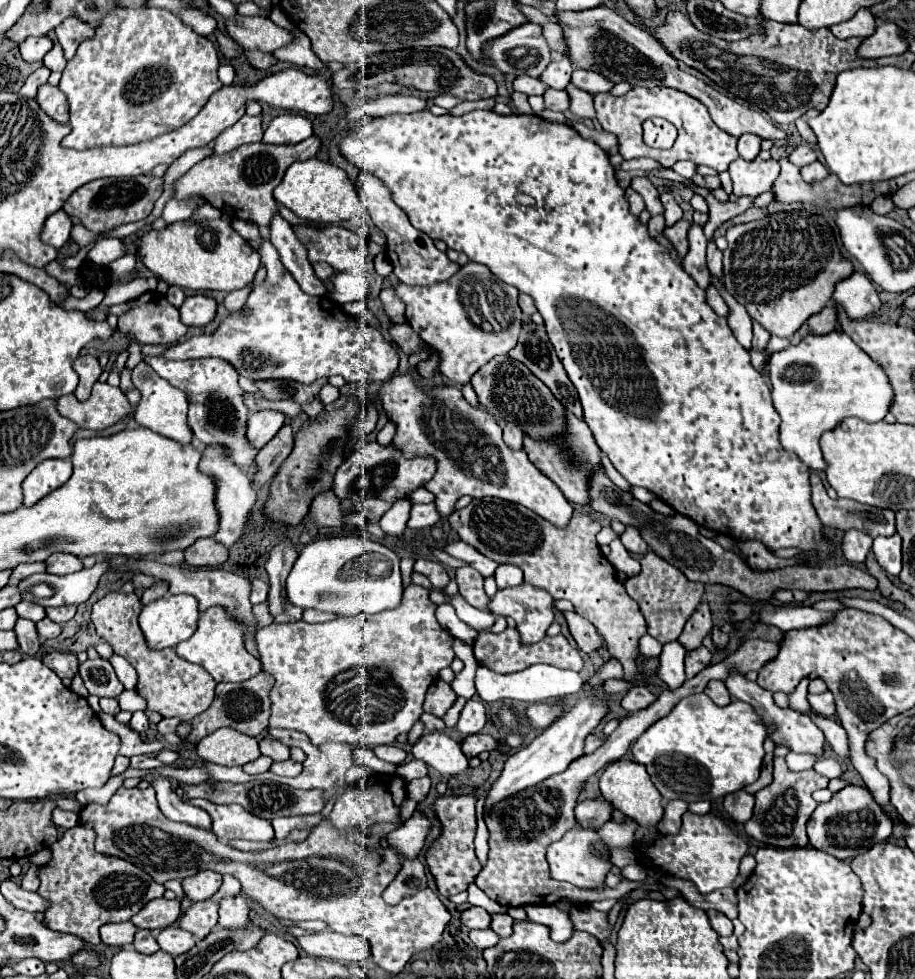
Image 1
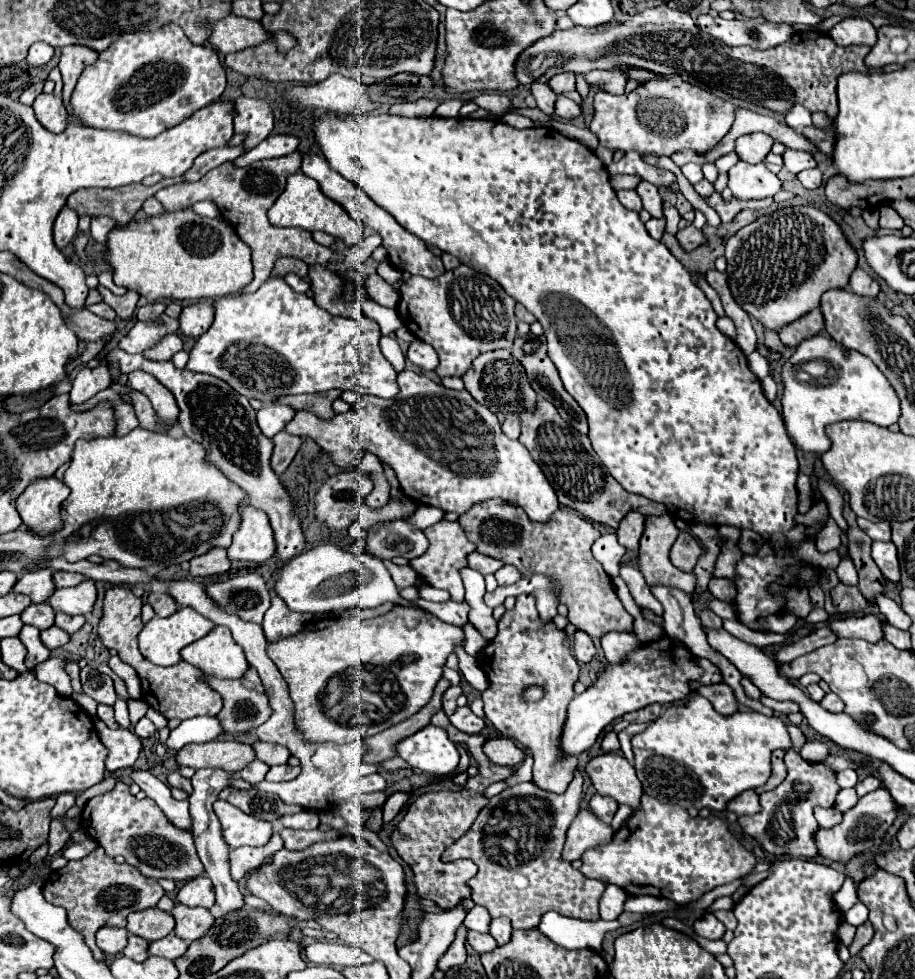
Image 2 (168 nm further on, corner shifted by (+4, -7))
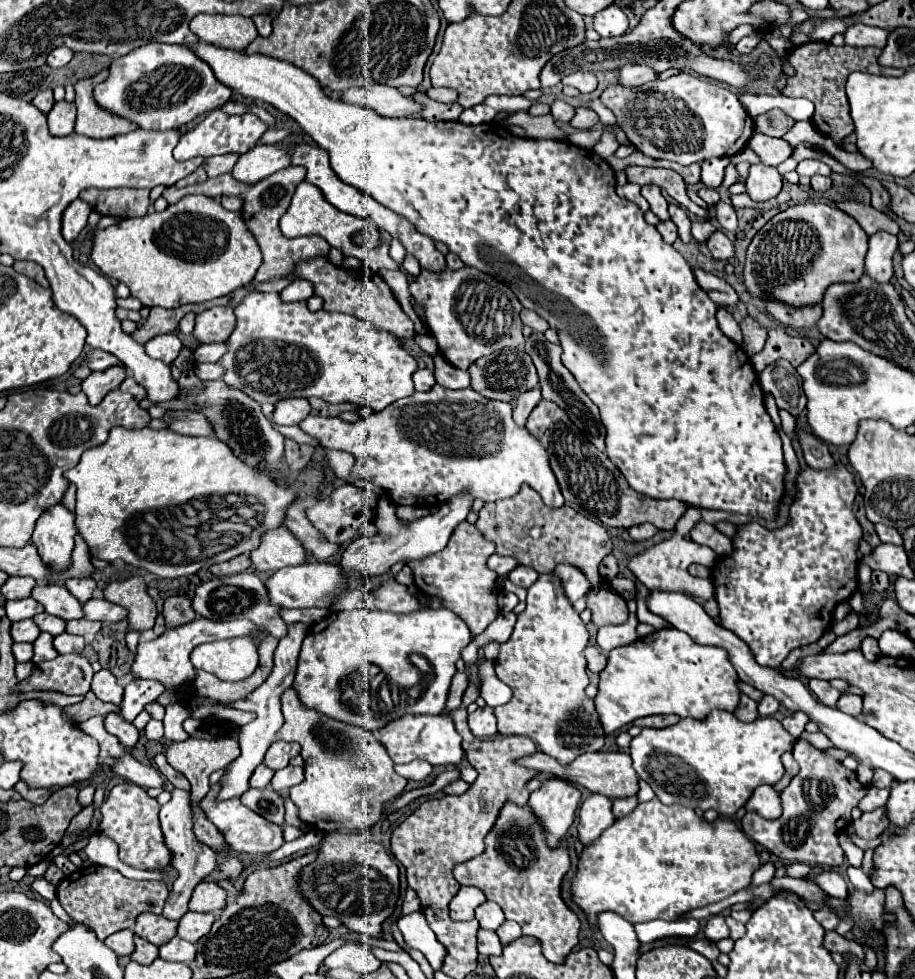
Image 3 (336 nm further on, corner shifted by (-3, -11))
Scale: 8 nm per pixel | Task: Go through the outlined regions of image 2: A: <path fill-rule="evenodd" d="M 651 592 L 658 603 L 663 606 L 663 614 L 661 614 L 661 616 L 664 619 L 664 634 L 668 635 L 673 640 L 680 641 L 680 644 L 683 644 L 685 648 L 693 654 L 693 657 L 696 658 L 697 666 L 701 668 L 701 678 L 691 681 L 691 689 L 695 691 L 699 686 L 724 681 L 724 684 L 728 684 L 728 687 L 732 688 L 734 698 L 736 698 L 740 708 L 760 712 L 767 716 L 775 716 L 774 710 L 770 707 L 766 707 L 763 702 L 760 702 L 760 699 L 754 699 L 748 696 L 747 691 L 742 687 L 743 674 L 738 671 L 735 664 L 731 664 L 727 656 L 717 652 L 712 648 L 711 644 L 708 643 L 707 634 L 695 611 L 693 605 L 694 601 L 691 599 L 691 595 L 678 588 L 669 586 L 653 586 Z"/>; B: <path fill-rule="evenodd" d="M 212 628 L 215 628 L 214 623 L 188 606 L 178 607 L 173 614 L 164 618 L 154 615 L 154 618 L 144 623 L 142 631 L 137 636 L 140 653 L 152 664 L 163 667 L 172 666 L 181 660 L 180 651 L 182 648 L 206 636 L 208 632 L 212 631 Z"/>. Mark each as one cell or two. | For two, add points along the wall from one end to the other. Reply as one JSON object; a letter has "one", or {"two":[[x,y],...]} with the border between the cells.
{"A":{"two":[[696,658],[698,656],[711,661],[719,669],[722,681]]},"B":"one"}

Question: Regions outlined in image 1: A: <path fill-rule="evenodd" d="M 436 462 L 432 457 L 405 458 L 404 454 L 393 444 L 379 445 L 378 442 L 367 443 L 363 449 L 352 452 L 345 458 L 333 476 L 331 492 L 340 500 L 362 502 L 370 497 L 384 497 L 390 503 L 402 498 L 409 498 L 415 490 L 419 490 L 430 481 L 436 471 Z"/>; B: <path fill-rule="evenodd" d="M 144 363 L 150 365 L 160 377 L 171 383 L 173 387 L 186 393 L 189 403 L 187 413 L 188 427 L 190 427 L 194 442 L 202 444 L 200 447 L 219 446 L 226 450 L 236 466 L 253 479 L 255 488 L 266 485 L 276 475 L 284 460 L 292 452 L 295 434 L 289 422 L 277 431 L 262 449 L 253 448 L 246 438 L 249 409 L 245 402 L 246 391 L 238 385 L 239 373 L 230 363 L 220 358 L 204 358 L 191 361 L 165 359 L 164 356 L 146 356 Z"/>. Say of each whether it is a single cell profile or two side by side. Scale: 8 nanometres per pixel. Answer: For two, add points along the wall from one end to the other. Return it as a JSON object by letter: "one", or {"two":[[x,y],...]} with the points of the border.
{"A":"one","B":{"two":[[259,450],[254,458],[256,471],[253,474],[253,478]]}}

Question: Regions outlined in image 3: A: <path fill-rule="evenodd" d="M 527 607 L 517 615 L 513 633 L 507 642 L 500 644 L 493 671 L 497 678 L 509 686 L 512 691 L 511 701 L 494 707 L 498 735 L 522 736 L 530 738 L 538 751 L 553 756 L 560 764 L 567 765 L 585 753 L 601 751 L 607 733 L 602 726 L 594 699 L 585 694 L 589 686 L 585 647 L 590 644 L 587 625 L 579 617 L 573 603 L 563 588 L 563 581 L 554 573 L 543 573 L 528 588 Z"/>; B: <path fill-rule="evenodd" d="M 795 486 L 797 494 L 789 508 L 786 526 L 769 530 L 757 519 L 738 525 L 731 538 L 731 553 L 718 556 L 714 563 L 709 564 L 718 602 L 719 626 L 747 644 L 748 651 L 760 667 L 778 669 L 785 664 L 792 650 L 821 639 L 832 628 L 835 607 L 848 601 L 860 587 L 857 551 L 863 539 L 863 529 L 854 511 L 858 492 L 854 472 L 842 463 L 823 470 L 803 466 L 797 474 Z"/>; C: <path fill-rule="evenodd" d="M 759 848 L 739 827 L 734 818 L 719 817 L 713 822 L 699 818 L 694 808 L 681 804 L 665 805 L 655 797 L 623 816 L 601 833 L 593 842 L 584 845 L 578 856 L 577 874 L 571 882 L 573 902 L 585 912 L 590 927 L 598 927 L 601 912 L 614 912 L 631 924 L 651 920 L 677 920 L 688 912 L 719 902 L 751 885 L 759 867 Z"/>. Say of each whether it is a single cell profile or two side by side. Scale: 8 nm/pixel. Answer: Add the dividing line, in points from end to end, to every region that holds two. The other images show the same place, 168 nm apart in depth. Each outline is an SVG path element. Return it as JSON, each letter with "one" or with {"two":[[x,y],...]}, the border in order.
{"A":"one","B":"one","C":"one"}

